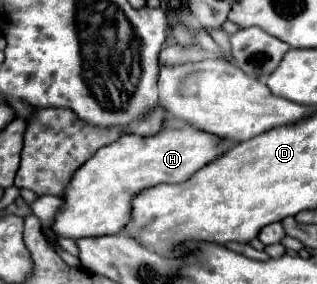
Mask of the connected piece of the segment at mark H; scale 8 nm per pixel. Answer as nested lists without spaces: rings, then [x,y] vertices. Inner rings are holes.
[[[164,128],[158,136],[120,136],[118,142],[100,148],[86,164],[82,164],[62,194],[62,208],[54,216],[50,230],[64,238],[88,238],[118,234],[128,224],[130,200],[144,188],[170,182],[178,184],[188,180],[204,164],[212,162],[226,150],[222,138],[194,130],[170,130]]]

